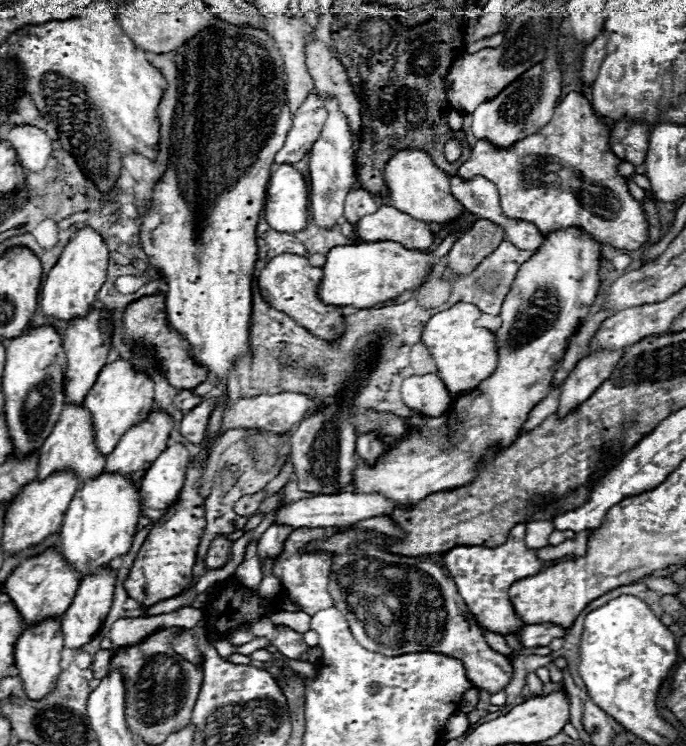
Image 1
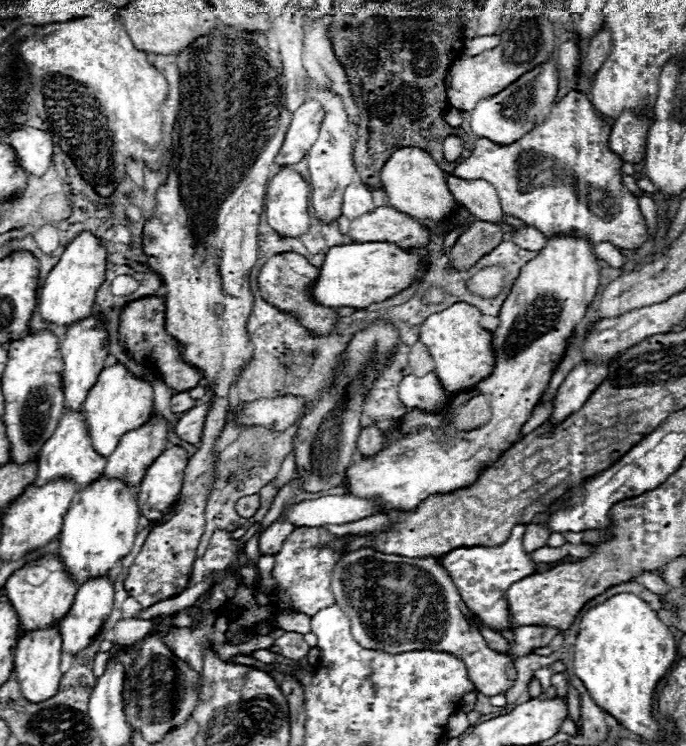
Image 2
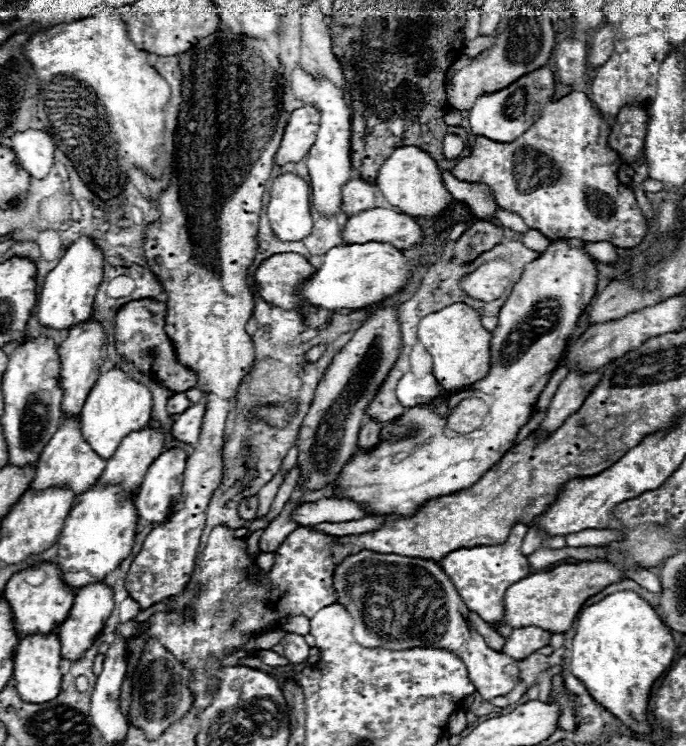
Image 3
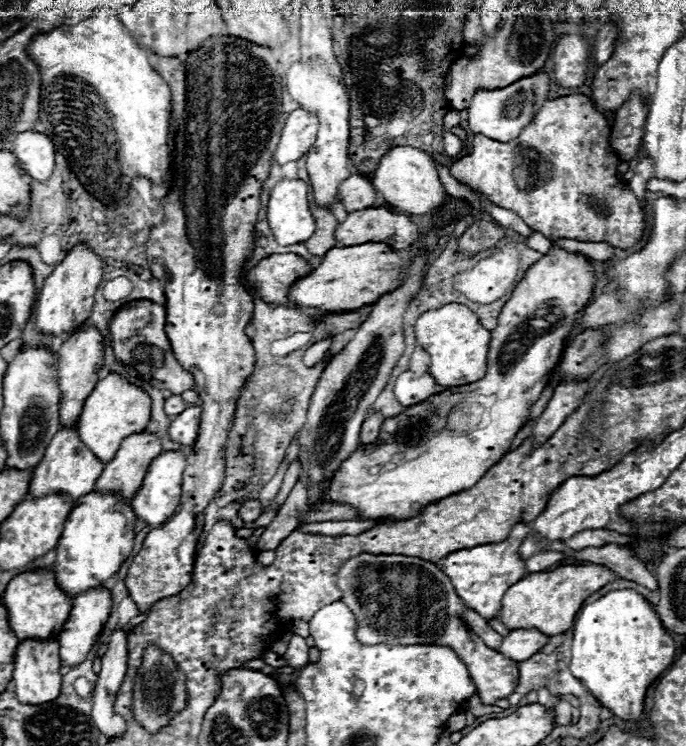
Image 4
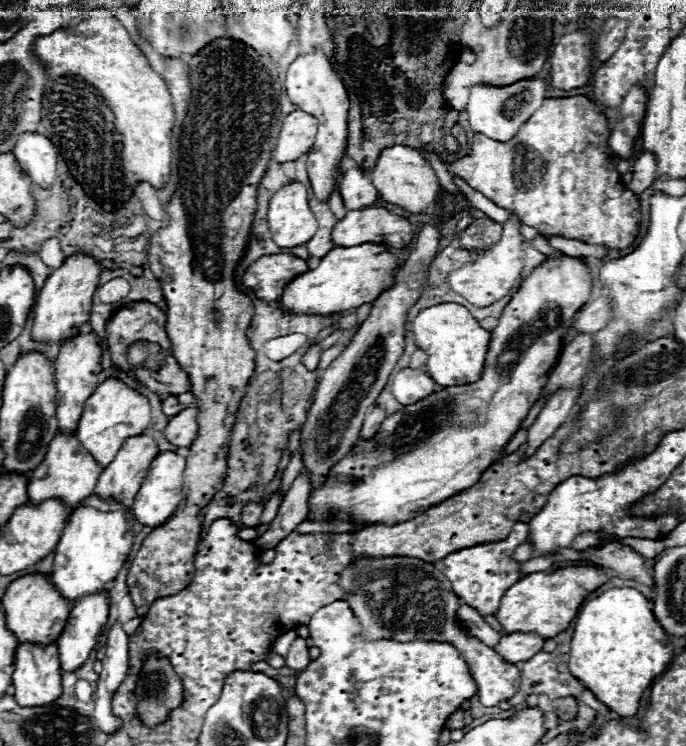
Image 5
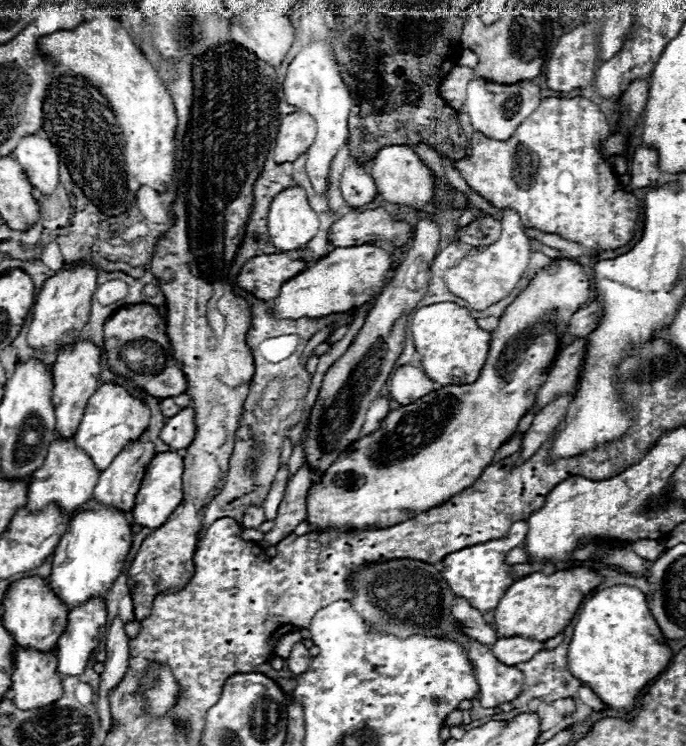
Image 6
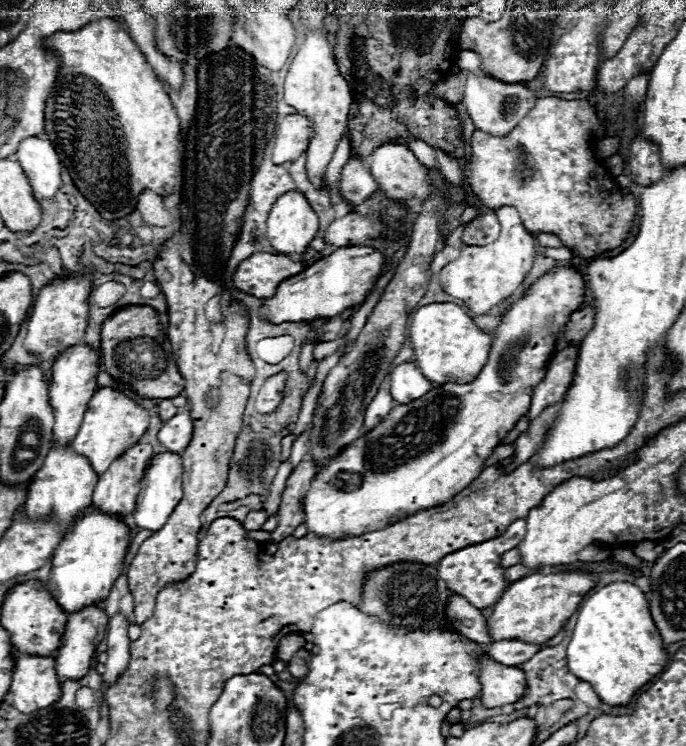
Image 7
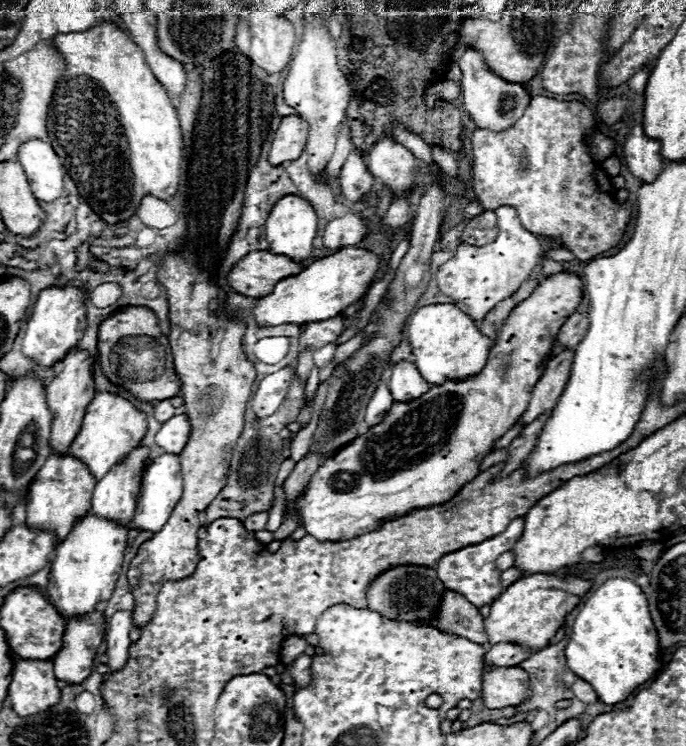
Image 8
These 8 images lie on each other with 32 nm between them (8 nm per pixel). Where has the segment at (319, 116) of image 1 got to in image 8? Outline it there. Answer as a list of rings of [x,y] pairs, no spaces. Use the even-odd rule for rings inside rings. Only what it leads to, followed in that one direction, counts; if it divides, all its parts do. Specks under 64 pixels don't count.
[[[284,116],[274,132],[274,142],[270,148],[270,164],[278,166],[282,162],[294,160],[306,148],[308,124],[300,116]]]

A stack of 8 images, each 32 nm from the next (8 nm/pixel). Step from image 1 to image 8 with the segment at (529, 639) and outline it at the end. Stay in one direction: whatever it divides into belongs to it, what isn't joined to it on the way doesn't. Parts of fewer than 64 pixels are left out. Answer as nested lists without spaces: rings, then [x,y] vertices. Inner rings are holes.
[[[498,642],[494,646],[488,646],[486,652],[486,662],[494,664],[494,666],[518,666],[520,662],[524,662],[526,658],[530,658],[534,652],[530,652],[528,648],[520,646],[520,644],[512,644],[512,642]]]

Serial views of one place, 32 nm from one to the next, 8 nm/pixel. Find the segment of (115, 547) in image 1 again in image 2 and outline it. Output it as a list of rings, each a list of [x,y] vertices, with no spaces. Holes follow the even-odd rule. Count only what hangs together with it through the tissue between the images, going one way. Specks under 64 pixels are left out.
[[[102,476],[94,480],[94,484],[88,484],[84,490],[74,494],[70,512],[66,512],[66,520],[62,524],[62,532],[58,534],[58,554],[78,584],[106,574],[112,570],[116,560],[130,554],[134,536],[138,532],[138,518],[138,492],[124,480]]]

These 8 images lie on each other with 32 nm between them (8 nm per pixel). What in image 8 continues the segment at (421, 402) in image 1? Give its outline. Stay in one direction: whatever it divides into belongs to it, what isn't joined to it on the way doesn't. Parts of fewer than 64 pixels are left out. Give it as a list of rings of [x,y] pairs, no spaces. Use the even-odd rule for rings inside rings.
[[[402,360],[392,368],[388,388],[396,402],[408,402],[426,394],[430,390],[430,384],[422,378],[414,362]]]

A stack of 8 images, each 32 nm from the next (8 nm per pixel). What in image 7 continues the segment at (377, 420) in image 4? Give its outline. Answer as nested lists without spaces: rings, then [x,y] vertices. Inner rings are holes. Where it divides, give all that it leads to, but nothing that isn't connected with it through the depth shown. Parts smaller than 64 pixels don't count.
[[[380,388],[380,392],[376,394],[376,398],[366,408],[366,418],[364,418],[366,432],[370,432],[372,428],[376,428],[384,420],[384,416],[390,412],[392,404],[394,404],[394,400],[392,400],[390,392],[386,388]]]

